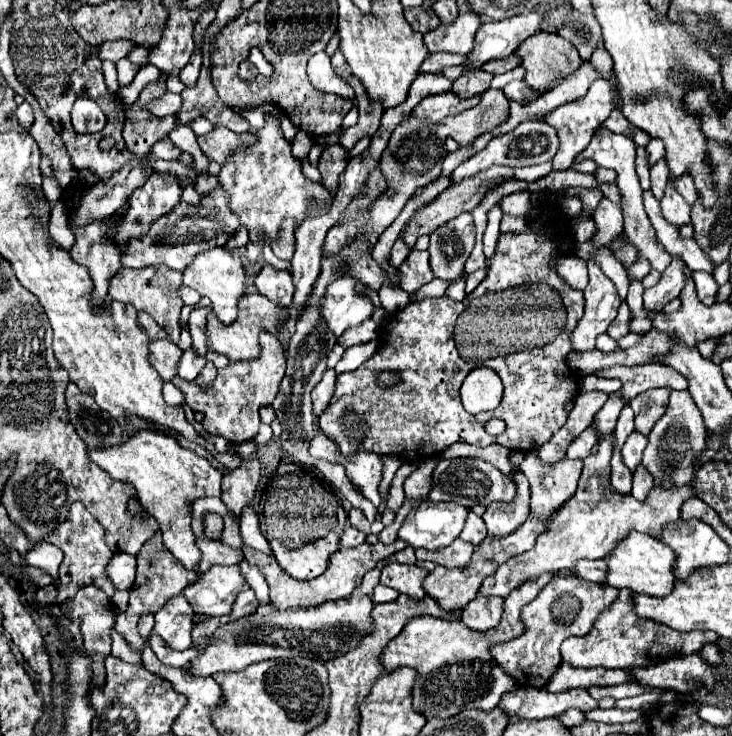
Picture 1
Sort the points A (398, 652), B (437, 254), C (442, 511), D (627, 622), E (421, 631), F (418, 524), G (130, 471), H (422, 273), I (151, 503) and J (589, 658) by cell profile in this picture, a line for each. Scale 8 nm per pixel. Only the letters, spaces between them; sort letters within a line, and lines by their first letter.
A E
B
C F
D J
G I
H

